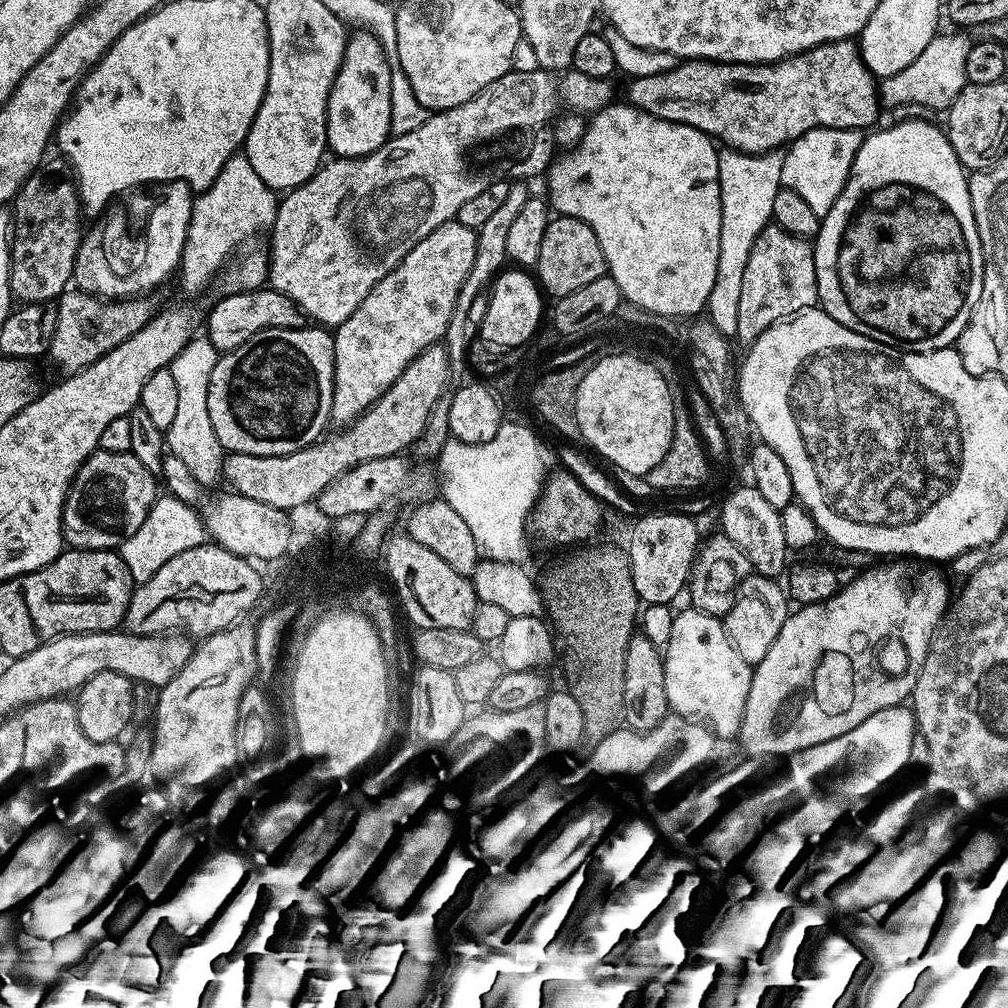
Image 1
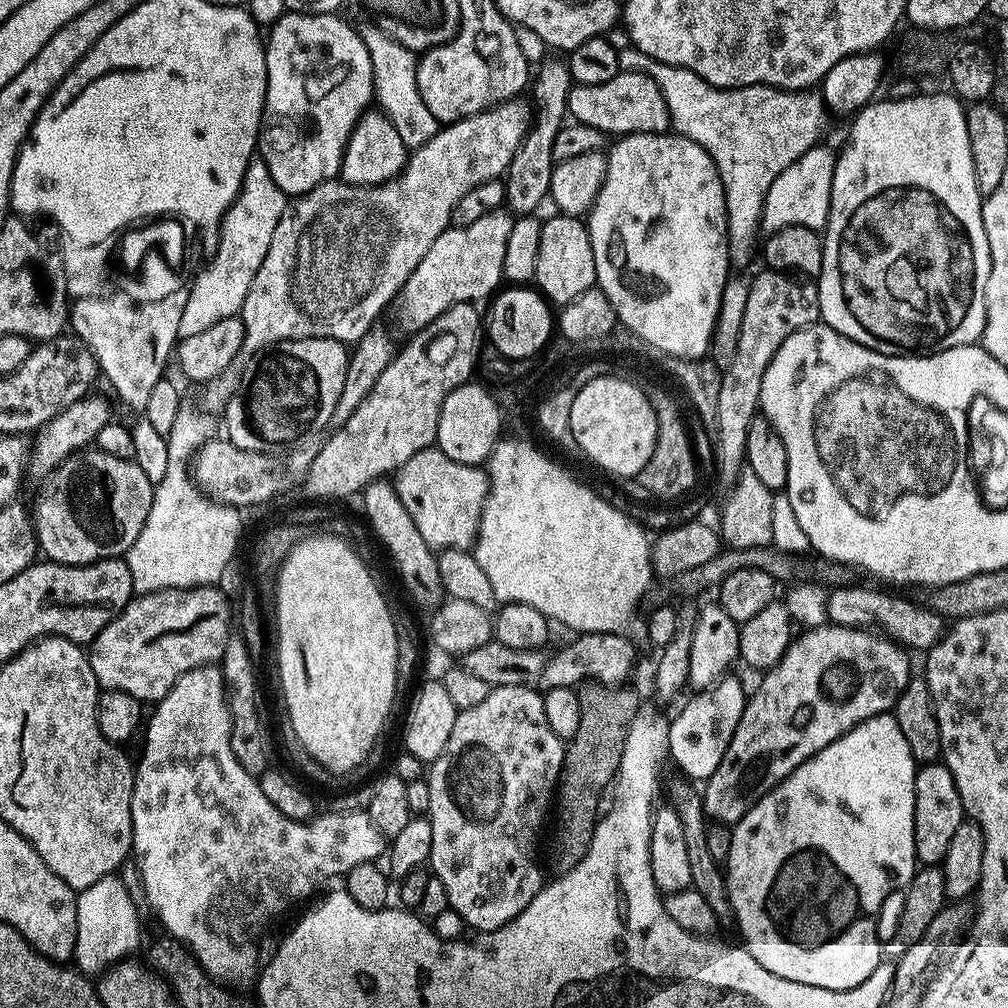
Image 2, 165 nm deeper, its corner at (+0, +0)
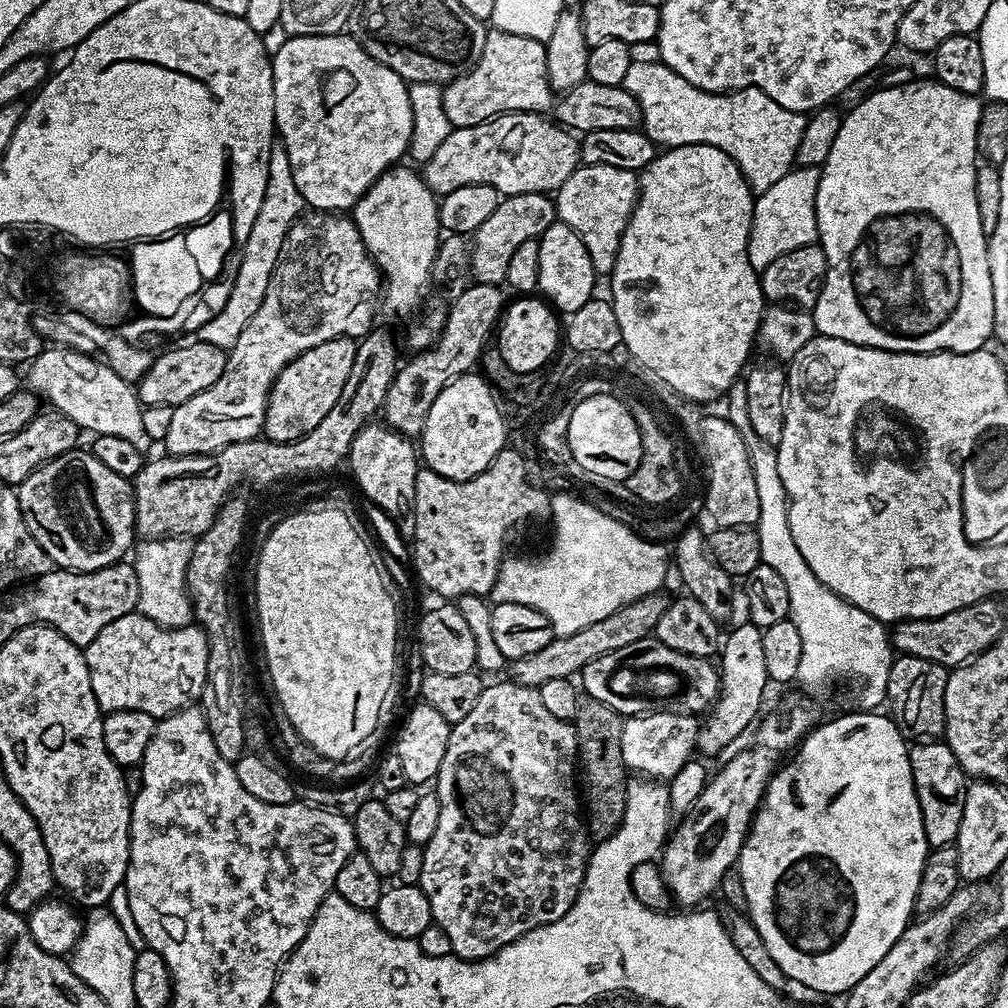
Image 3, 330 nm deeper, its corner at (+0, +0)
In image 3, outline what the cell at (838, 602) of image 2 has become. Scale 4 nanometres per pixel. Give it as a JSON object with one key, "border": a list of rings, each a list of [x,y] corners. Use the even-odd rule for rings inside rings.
{"border":[[[992,602],[971,604],[962,610],[950,610],[938,618],[918,618],[900,621],[893,627],[890,639],[893,649],[914,658],[926,658],[926,662],[938,662],[946,669],[956,668],[973,660],[983,652],[1002,631],[1000,620],[995,616]]]}

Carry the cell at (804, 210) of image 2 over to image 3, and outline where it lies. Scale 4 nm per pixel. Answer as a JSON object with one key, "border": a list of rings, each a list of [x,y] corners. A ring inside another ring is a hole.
{"border":[[[794,166],[770,190],[759,193],[755,197],[756,205],[752,211],[752,225],[748,239],[748,257],[750,266],[756,272],[764,272],[774,258],[782,258],[782,254],[790,254],[790,250],[798,250],[798,246],[810,246],[817,243],[820,231],[816,217],[816,199],[818,198],[818,182],[820,168],[816,166]]]}

